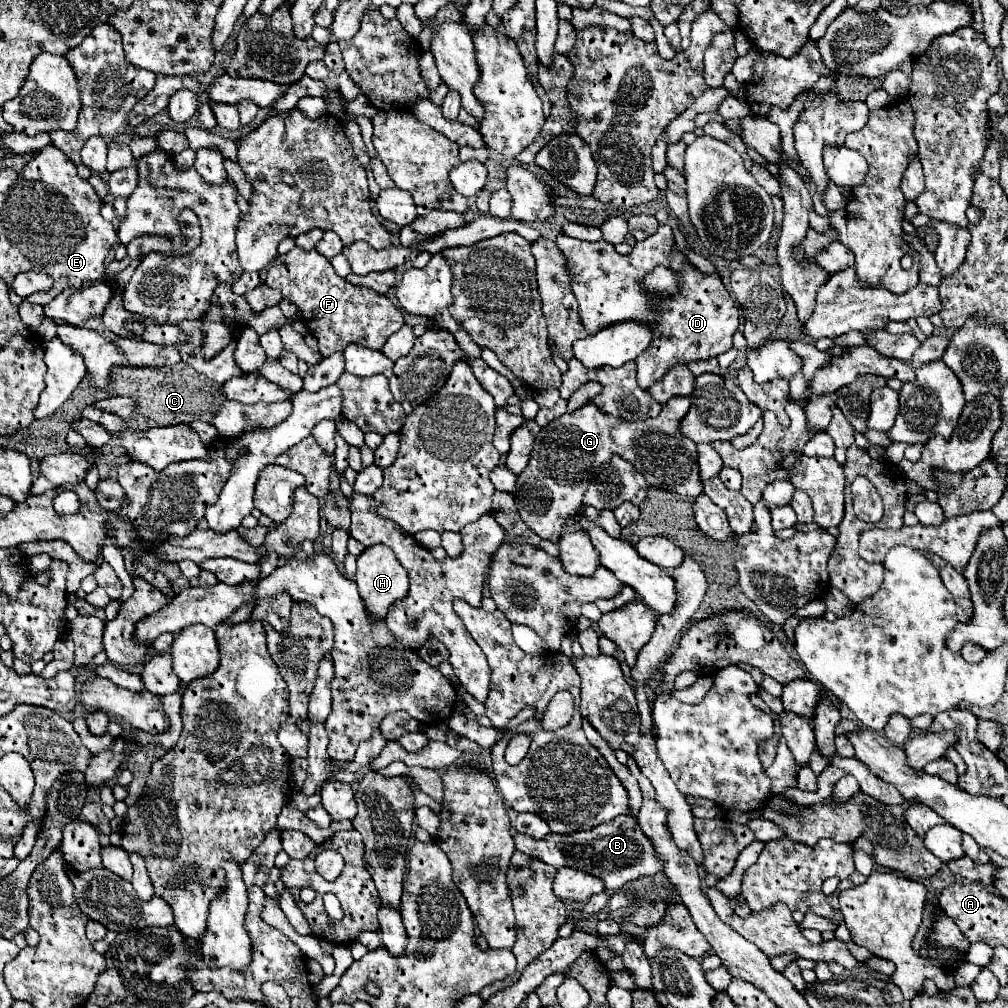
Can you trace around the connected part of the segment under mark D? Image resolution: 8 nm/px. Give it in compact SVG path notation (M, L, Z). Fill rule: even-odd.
M662 224L656 234L636 242L626 256L620 256L606 240L580 242L566 234L556 236L556 246L566 258L570 288L578 302L578 316L588 334L626 320L638 320L640 324L650 324L650 328L654 328L654 340L646 352L636 358L636 378L642 390L648 390L656 380L662 380L662 376L678 364L720 356L732 348L732 336L740 324L734 298L728 294L716 272L702 274L684 258L684 254L674 252L670 226ZM656 266L666 266L678 276L678 294L670 298L646 294L642 280Z

